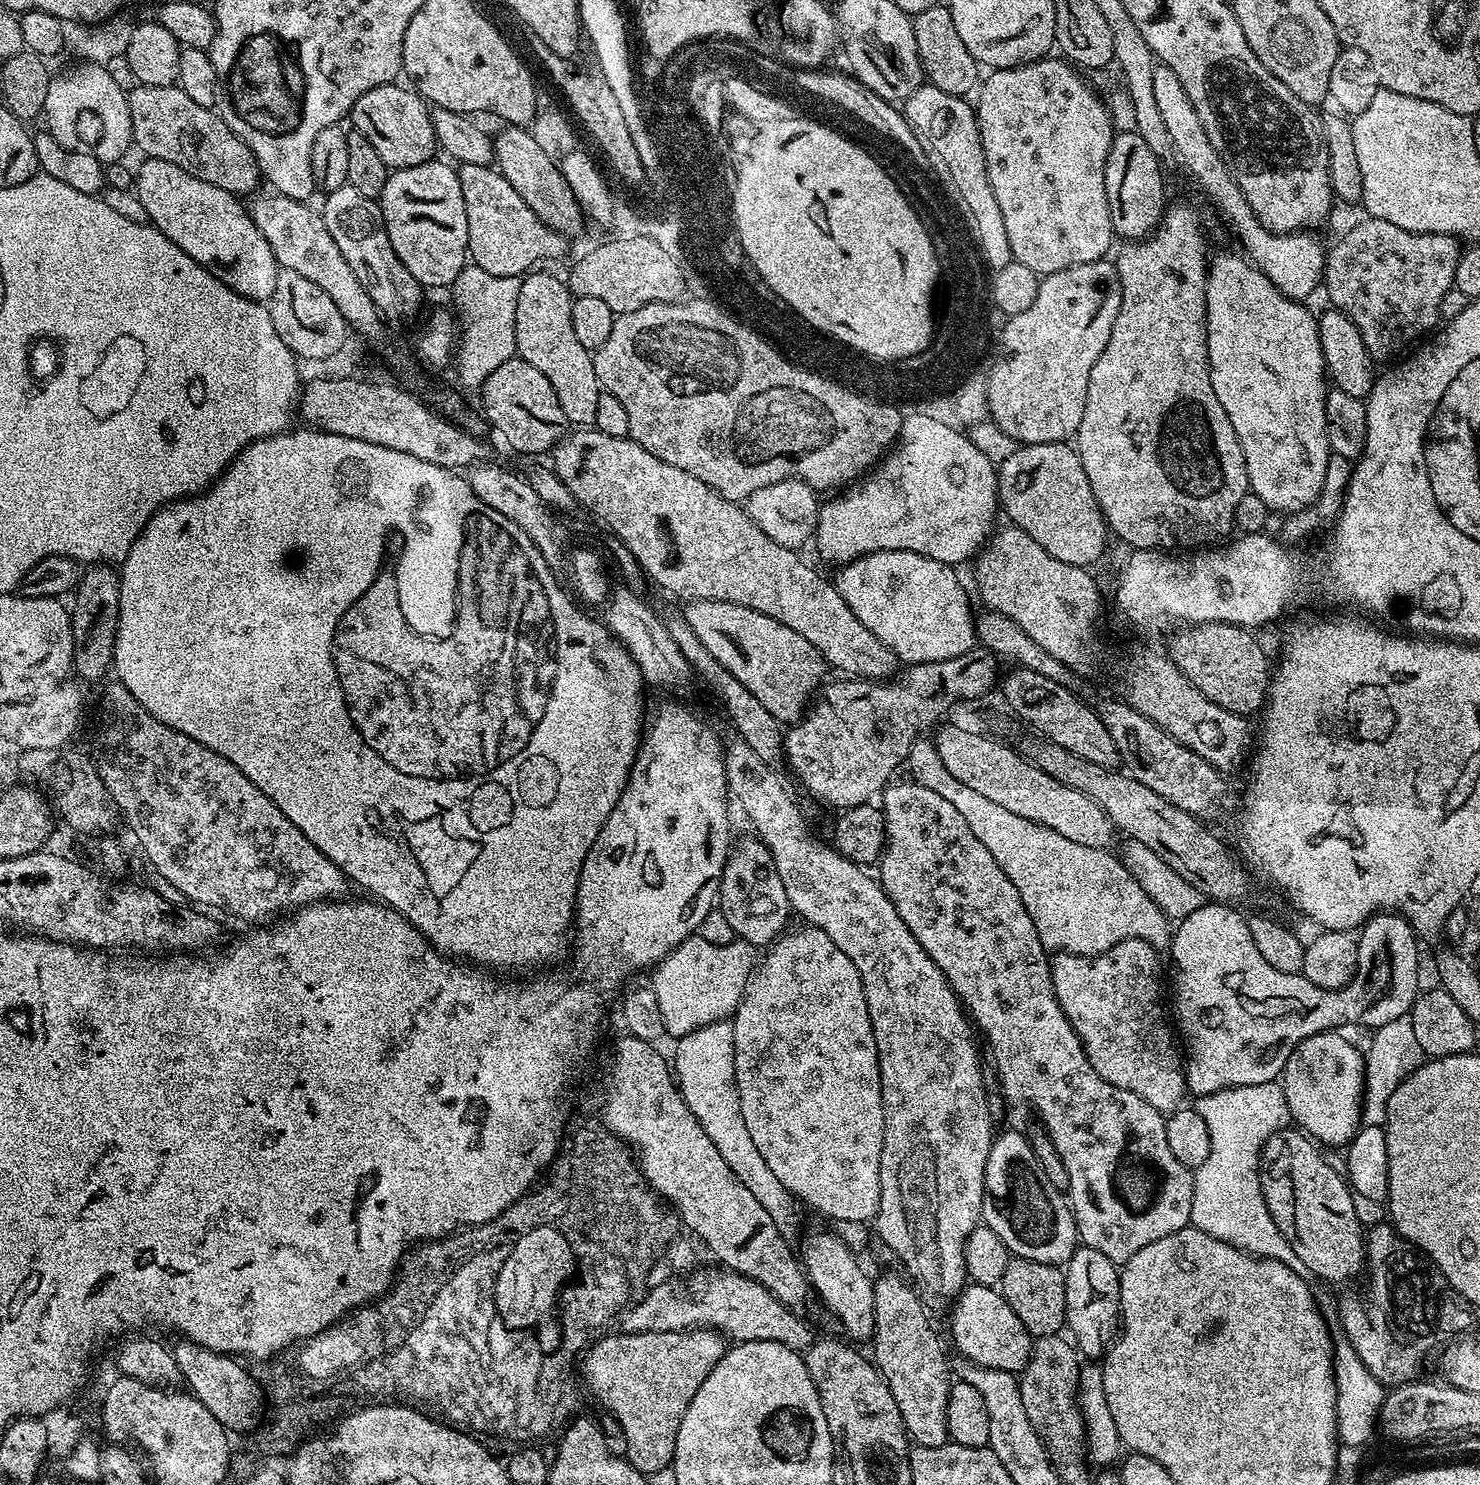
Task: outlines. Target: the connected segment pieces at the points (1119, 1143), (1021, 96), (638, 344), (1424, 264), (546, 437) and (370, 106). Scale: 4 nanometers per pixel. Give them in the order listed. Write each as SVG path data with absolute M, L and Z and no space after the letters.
M892 782L883 789L882 797L884 796L884 804L882 803L882 811L884 814L884 839L886 841L884 845L884 852L881 854L878 861L878 879L880 887L884 889L884 893L890 898L890 902L894 902L894 910L898 910L898 914L902 918L902 922L906 922L906 926L910 930L910 934L914 934L914 938L922 946L922 950L926 950L926 954L935 964L938 966L938 970L942 970L942 974L948 979L948 984L952 987L952 992L956 995L956 999L960 1001L965 1013L970 1017L971 1023L978 1029L984 1036L988 1036L988 1052L992 1055L992 1060L996 1063L996 1076L1000 1079L1000 1085L998 1085L999 1091L1002 1093L1005 1101L1009 1105L1012 1104L1032 1104L1034 1111L1040 1115L1039 1123L1042 1125L1045 1132L1052 1140L1054 1150L1058 1150L1058 1158L1062 1158L1062 1166L1066 1166L1066 1174L1070 1174L1070 1190L1067 1192L1067 1199L1070 1201L1070 1207L1072 1209L1072 1216L1076 1220L1076 1235L1079 1243L1086 1247L1093 1247L1094 1250L1098 1250L1101 1254L1106 1254L1113 1263L1117 1266L1122 1266L1128 1261L1131 1256L1138 1254L1138 1250L1142 1250L1142 1246L1150 1246L1150 1242L1158 1242L1158 1238L1166 1238L1166 1234L1174 1234L1178 1230L1189 1227L1192 1219L1192 1199L1194 1198L1194 1186L1192 1185L1192 1177L1194 1175L1193 1169L1182 1166L1182 1162L1178 1162L1178 1158L1174 1158L1173 1152L1170 1150L1170 1146L1166 1142L1166 1126L1164 1125L1165 1117L1158 1110L1154 1110L1154 1106L1150 1106L1150 1102L1146 1102L1142 1098L1138 1098L1138 1094L1130 1094L1130 1090L1122 1090L1118 1086L1114 1086L1110 1082L1106 1082L1106 1078L1102 1078L1102 1074L1098 1074L1098 1070L1094 1070L1094 1066L1088 1061L1088 1056L1084 1052L1084 1043L1080 1041L1080 1036L1074 1030L1074 1026L1066 1018L1066 1014L1062 1010L1062 1006L1058 1002L1058 998L1054 994L1054 982L1052 981L1052 965L1050 963L1050 952L1047 948L1044 948L1042 942L1039 940L1038 931L1035 930L1034 922L1031 921L1030 914L1027 913L1026 905L1022 902L1022 897L1018 894L1017 887L1011 882L1010 878L1006 876L1001 866L998 866L998 862L990 854L989 850L986 850L985 846L982 846L982 841L977 839L977 835L970 830L969 823L966 819L958 814L957 807L950 801L942 798L936 791L930 790L929 787L920 786L913 782L907 782L907 784L896 784Z
M1052 59L1034 60L1030 64L1018 64L1015 68L998 68L989 71L978 88L980 101L975 101L974 104L976 121L982 138L982 150L986 154L986 174L990 174L990 186L994 186L994 198L998 198L998 210L1002 210L1002 218L1006 225L1006 238L1010 238L1012 259L1022 266L1030 266L1030 270L1034 270L1041 278L1054 274L1058 270L1066 270L1070 266L1082 266L1086 262L1105 259L1109 255L1108 247L1111 246L1112 240L1114 241L1110 206L1106 202L1106 178L1104 177L1106 156L1110 154L1114 135L1108 105L1101 97L1099 100L1088 89L1087 82L1079 76L1081 73L1067 59Z
M699 298L670 304L647 304L638 310L619 313L614 322L614 330L618 330L618 332L632 330L634 348L620 348L620 350L598 348L592 352L592 361L594 362L594 374L598 378L601 389L614 394L614 398L618 398L618 402L622 402L622 410L626 410L627 416L630 417L628 436L638 446L642 446L642 450L650 450L650 454L654 454L654 458L658 458L662 462L670 462L670 466L678 466L678 470L686 470L686 474L694 474L694 478L698 478L698 482L706 482L706 486L710 486L719 496L725 496L727 500L744 502L754 493L754 490L783 480L804 480L809 487L815 490L843 489L845 486L859 481L897 443L902 423L902 412L899 407L896 407L893 412L828 412L830 408L824 400L826 392L816 392L818 386L822 386L826 390L826 381L830 386L830 378L827 375L807 372L806 369L791 364L779 352L780 348L775 343L767 344L755 332L757 330L755 327L734 324L727 318L727 315L722 314L720 305L711 299Z
M1364 218L1333 248L1327 249L1322 288L1328 291L1327 303L1339 308L1348 315L1350 322L1354 322L1354 326L1358 326L1358 334L1362 334L1362 342L1366 342L1366 350L1370 350L1373 361L1380 362L1398 355L1419 336L1427 337L1441 323L1442 298L1446 298L1455 285L1461 255L1462 244L1455 236L1411 232L1402 230L1402 226L1394 226L1394 222Z
M513 358L502 362L490 378L479 389L478 395L484 403L482 416L489 425L500 431L500 436L516 452L524 458L536 458L542 453L551 453L552 449L569 435L570 425L562 410L562 402L558 402L558 394L554 394L554 386L542 370L530 366L530 362Z
M393 82L366 90L366 94L354 102L350 113L351 127L363 134L374 150L378 150L382 162L386 162L390 170L424 164L438 152L429 105L419 92L408 88L403 88L400 82Z

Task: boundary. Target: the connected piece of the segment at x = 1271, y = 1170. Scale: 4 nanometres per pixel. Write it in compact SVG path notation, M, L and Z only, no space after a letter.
M1288 1126L1271 1136L1260 1151L1260 1185L1270 1210L1270 1218L1282 1230L1286 1242L1302 1258L1305 1269L1320 1280L1352 1280L1366 1268L1366 1232L1360 1229L1360 1216L1356 1213L1357 1197L1348 1187L1347 1179L1319 1152L1321 1149L1305 1133Z

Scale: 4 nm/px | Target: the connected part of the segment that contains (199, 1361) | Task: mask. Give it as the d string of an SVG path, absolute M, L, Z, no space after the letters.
M180 1338L177 1341L172 1348L172 1356L178 1362L187 1391L196 1396L198 1402L202 1402L202 1406L206 1406L206 1410L210 1410L210 1414L214 1414L229 1433L251 1433L259 1428L266 1412L266 1392L261 1381L259 1384L250 1373L244 1372L239 1359L198 1346L193 1340Z

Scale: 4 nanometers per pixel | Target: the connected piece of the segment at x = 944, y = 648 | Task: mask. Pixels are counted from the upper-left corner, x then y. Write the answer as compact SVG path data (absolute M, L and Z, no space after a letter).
M894 550L893 552L870 552L857 560L847 561L834 583L838 594L854 610L854 618L878 638L886 647L892 649L897 661L905 665L922 662L938 662L946 658L958 658L977 647L974 609L968 605L968 596L956 577L957 569L951 564L943 564L922 554Z

